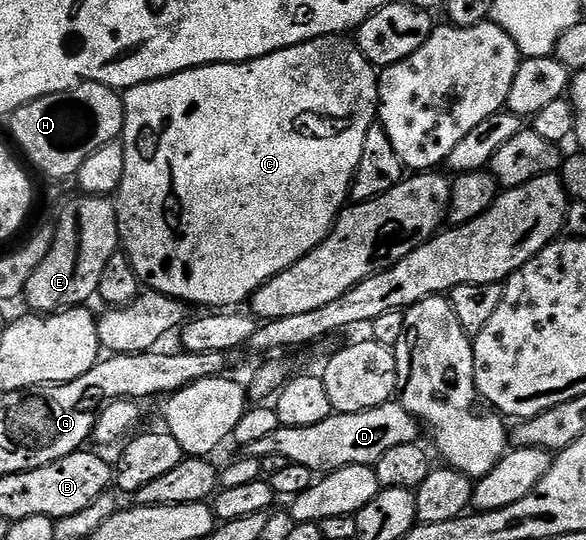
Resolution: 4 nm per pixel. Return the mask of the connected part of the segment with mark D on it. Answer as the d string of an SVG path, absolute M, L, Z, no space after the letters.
M393 401L362 413L349 415L333 415L326 421L318 421L318 425L302 425L301 427L279 427L267 437L254 441L246 451L251 458L262 459L271 455L284 457L288 463L297 463L314 473L327 473L348 467L351 463L375 465L382 453L394 449L394 445L415 443L421 437L421 424L415 417Z

